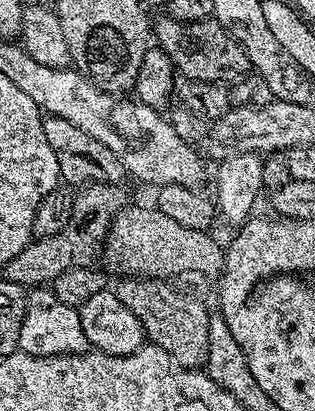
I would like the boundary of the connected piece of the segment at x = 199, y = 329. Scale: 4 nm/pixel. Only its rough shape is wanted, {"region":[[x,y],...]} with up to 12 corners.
{"region":[[124,276],[118,302],[183,368],[208,359],[210,309],[151,276]]}

